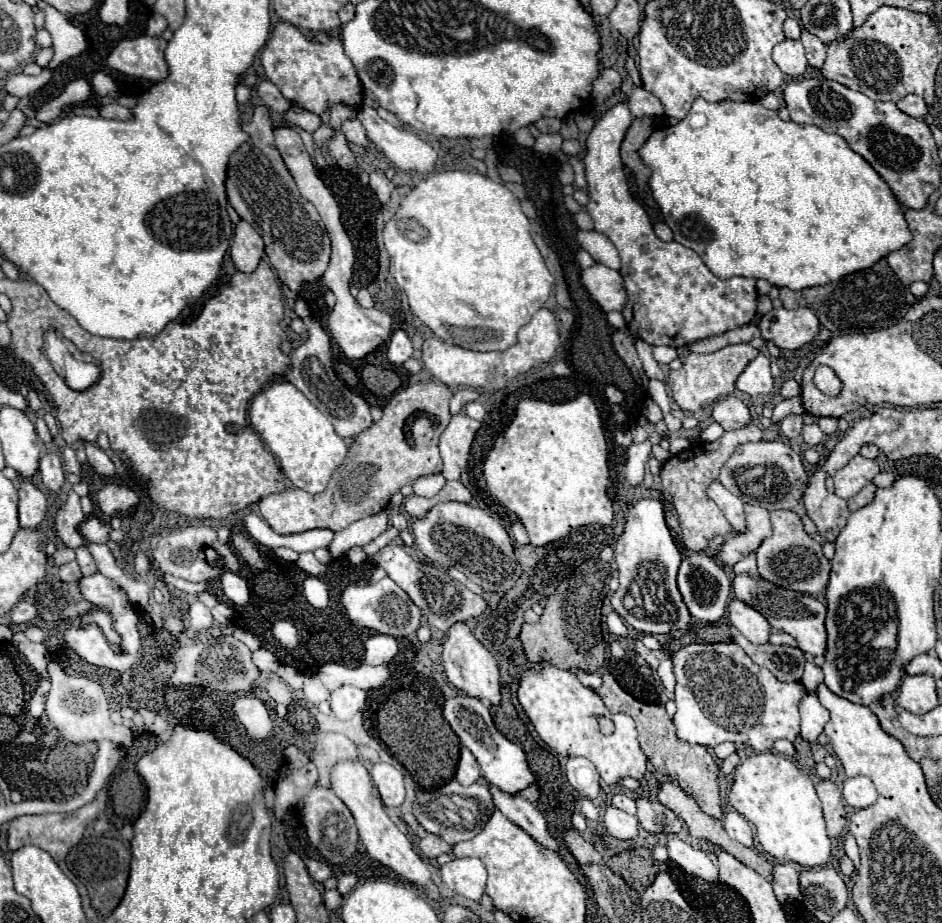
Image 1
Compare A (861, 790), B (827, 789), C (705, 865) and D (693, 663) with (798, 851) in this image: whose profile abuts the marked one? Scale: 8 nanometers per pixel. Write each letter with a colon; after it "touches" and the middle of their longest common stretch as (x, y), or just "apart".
A: apart
B: touches (822, 811)
C: apart
D: touches (761, 751)

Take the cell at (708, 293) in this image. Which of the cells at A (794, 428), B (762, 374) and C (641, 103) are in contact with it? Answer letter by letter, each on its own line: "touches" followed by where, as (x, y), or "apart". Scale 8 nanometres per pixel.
A: apart
B: apart
C: touches (629, 111)

